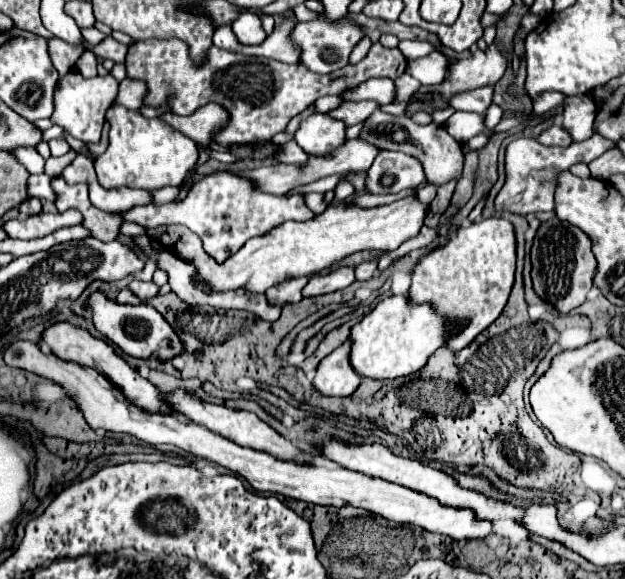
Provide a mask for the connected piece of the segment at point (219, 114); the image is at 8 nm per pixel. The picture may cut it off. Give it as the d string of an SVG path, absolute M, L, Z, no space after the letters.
M208 103L206 107L200 107L190 117L180 117L180 115L174 115L174 113L166 113L160 119L164 119L174 129L182 131L184 135L188 135L196 143L210 143L212 135L218 131L218 127L226 125L228 115L220 105Z

